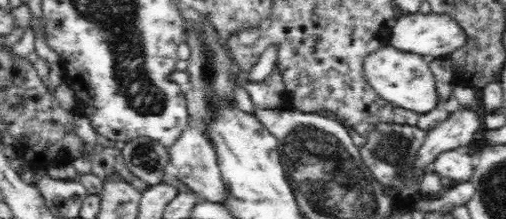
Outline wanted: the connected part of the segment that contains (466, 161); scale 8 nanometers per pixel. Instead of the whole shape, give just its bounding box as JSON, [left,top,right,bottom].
[431,149,475,183]

